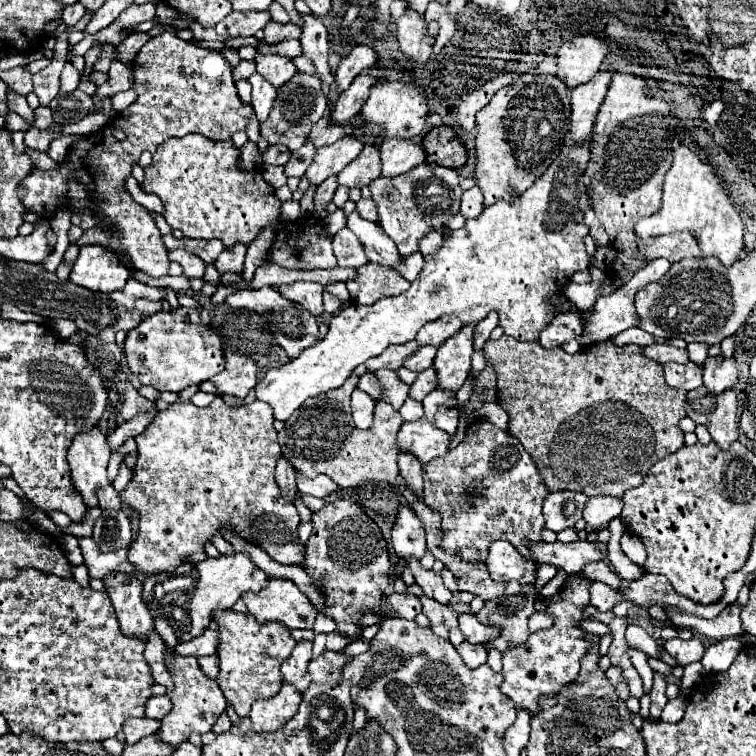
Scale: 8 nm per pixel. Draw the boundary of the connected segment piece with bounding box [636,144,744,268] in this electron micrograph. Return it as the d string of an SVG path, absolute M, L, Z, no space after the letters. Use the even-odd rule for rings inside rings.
M686 144L674 148L672 156L672 168L664 180L662 210L646 218L646 226L636 226L636 232L642 238L652 238L666 232L690 230L696 236L704 256L716 256L726 268L730 268L744 248L744 220L740 220L736 206L732 200L728 200L724 184L720 182L718 172L712 164L704 162Z

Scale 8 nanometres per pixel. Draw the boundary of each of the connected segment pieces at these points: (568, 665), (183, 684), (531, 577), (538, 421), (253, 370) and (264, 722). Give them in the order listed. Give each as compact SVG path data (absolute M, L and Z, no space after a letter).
M582 576L582 580L570 580L568 584L564 584L546 608L546 612L554 620L552 628L538 630L530 634L524 644L508 648L508 652L502 652L504 682L500 690L516 704L516 710L526 710L530 716L536 716L540 712L540 696L556 696L560 688L576 682L580 672L580 660L588 654L590 648L586 632L580 628L580 622L584 620L582 612L590 604L590 584L592 580L586 576Z
M166 648L164 658L166 658L166 666L174 668L174 692L168 694L172 700L172 712L160 722L162 728L156 732L156 736L172 746L178 746L178 744L186 742L192 732L198 732L198 734L210 732L216 718L226 710L226 698L222 696L218 682L210 680L202 674L196 658L178 656L178 654L170 652L168 648Z
M506 540L492 542L492 548L488 548L486 568L490 572L490 578L496 582L510 580L518 580L520 584L536 582L536 564L522 560L518 550Z
M502 336L500 340L488 340L484 344L484 354L486 354L486 362L494 364L496 372L498 372L498 404L508 410L510 414L510 428L508 434L516 436L526 452L536 460L536 466L540 468L540 474L548 486L550 492L560 492L560 490L572 490L572 492L582 492L586 496L616 496L622 498L626 490L636 488L644 476L648 474L650 466L662 458L666 458L668 454L680 450L684 446L684 432L678 428L680 418L686 416L684 410L684 402L686 402L686 392L682 388L668 388L668 384L664 382L664 370L662 364L648 360L646 356L642 356L642 346L638 344L626 344L626 346L616 346L612 340L604 340L592 346L586 346L582 350L578 350L576 354L566 354L562 348L544 348L538 342L520 342L514 340L512 336Z
M228 352L226 354L226 368L212 376L212 382L220 390L220 394L234 394L244 398L258 382L258 368L256 362L248 356Z
M282 684L280 692L268 700L256 700L250 710L252 724L256 732L274 732L286 720L292 718L294 710L298 708L302 694L292 688L292 684Z

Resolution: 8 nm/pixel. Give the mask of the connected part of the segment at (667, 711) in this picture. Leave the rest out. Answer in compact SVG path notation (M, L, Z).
M682 692L678 698L668 700L666 708L662 710L660 720L662 722L680 722L682 716L684 716L684 712L686 712L686 706L688 706L688 694Z

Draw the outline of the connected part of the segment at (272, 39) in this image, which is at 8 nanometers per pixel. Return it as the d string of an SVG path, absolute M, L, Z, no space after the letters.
M268 22L264 26L264 40L268 44L276 44L276 42L282 42L282 40L298 40L302 34L302 28L288 22L288 24L278 24L278 22Z

